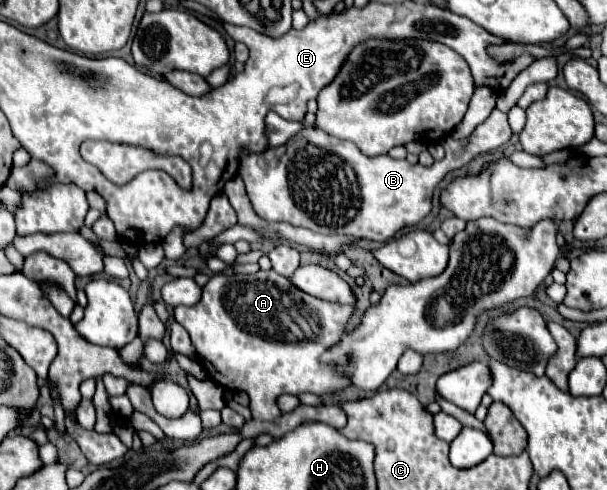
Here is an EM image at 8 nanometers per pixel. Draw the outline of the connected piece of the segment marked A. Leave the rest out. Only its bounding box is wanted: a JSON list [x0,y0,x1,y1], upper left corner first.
[175,270,353,420]

